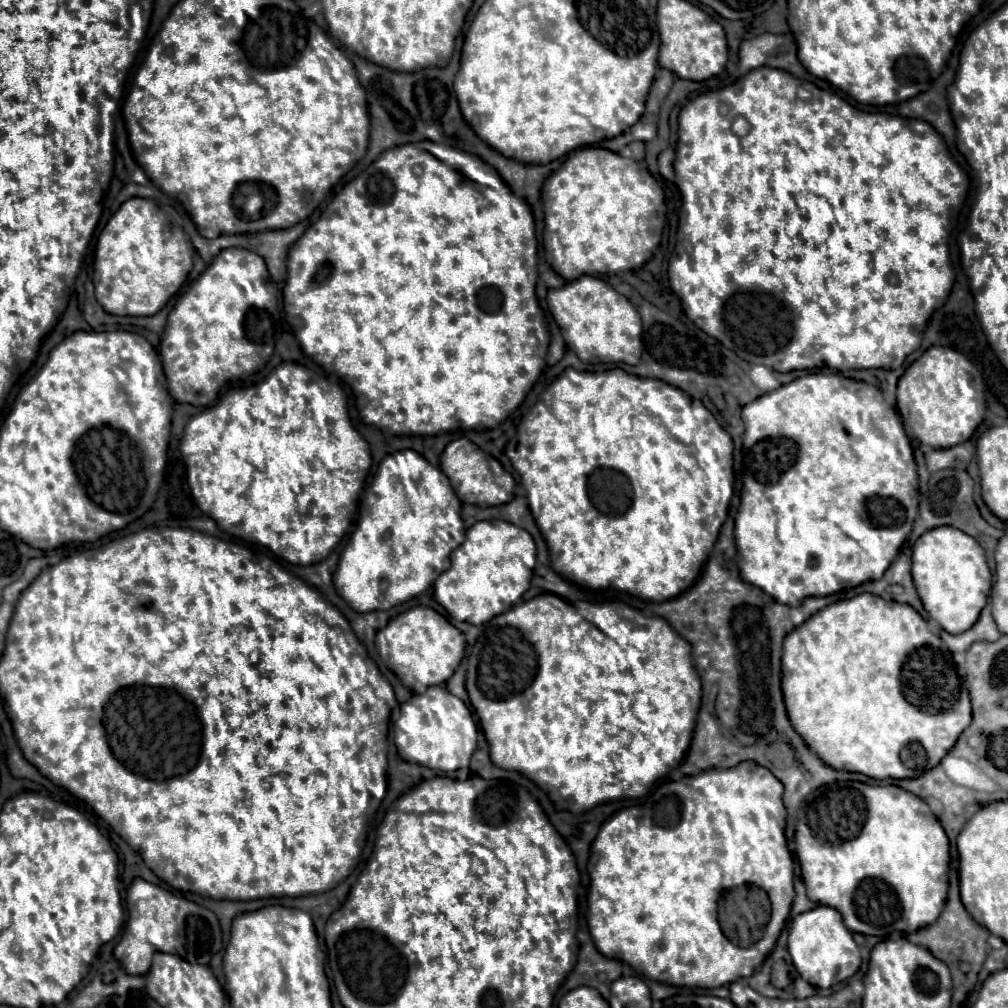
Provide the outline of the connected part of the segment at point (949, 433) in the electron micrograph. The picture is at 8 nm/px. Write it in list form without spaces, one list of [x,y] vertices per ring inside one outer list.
[[[930,347],[930,349],[928,349],[920,359],[916,359],[916,361],[904,371],[904,375],[900,377],[900,381],[898,381],[898,393],[896,393],[896,395],[898,395],[898,411],[900,411],[902,419],[904,419],[906,429],[912,429],[912,435],[914,435],[922,445],[930,445],[930,447],[952,447],[952,445],[960,445],[960,443],[968,441],[968,439],[972,437],[972,433],[976,431],[976,427],[982,423],[986,410],[984,392],[985,385],[980,371],[974,367],[962,353],[950,347]]]

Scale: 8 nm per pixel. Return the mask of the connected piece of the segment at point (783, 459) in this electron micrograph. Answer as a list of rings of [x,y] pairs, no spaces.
[[[809,372],[790,381],[788,385],[782,385],[762,397],[754,399],[752,403],[744,405],[742,421],[746,425],[744,447],[746,447],[746,455],[748,455],[748,473],[744,475],[743,479],[740,506],[738,515],[736,515],[736,527],[734,527],[734,539],[736,539],[736,547],[738,547],[736,565],[740,565],[740,573],[744,573],[744,581],[748,581],[752,585],[760,585],[760,589],[764,589],[768,595],[776,597],[776,601],[780,601],[784,605],[800,605],[800,601],[804,597],[832,595],[844,587],[856,587],[864,581],[880,579],[884,575],[884,571],[888,569],[888,565],[896,559],[902,543],[908,539],[908,535],[912,531],[912,523],[918,515],[918,473],[916,473],[914,451],[910,447],[910,439],[902,427],[897,409],[890,407],[884,401],[880,389],[876,389],[874,385],[868,385],[864,381],[844,377],[836,372]]]

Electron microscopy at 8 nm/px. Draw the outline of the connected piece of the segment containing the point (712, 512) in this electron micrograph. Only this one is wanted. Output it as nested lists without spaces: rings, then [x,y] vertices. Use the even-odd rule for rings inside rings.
[[[620,367],[614,369],[604,369],[600,373],[588,373],[588,371],[576,371],[576,369],[566,369],[538,399],[538,403],[530,409],[530,413],[522,419],[522,423],[518,425],[518,444],[515,449],[507,449],[506,455],[510,459],[513,467],[521,477],[521,485],[524,485],[526,493],[528,493],[528,505],[530,511],[536,519],[538,529],[542,531],[548,549],[550,549],[550,561],[552,561],[552,569],[566,581],[574,583],[574,581],[584,581],[588,587],[592,589],[608,589],[614,587],[618,591],[626,591],[632,595],[638,595],[642,599],[650,599],[650,601],[666,601],[672,599],[676,595],[680,595],[682,591],[686,591],[688,587],[692,587],[692,583],[696,581],[696,577],[700,575],[706,559],[708,559],[708,547],[706,547],[706,525],[708,525],[708,533],[712,533],[712,539],[718,539],[718,531],[726,519],[728,513],[728,501],[732,497],[732,483],[734,483],[734,471],[732,471],[732,439],[730,435],[718,425],[718,421],[714,419],[714,415],[702,405],[700,399],[690,397],[688,393],[680,391],[674,385],[666,385],[660,379],[642,379],[642,377],[630,375]]]

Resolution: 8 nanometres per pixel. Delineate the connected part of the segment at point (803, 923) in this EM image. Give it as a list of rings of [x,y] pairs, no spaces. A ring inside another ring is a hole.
[[[824,905],[814,907],[812,911],[796,915],[792,919],[792,927],[788,933],[788,953],[800,977],[814,987],[832,987],[834,983],[852,977],[862,961],[852,933],[840,921],[840,913]]]

